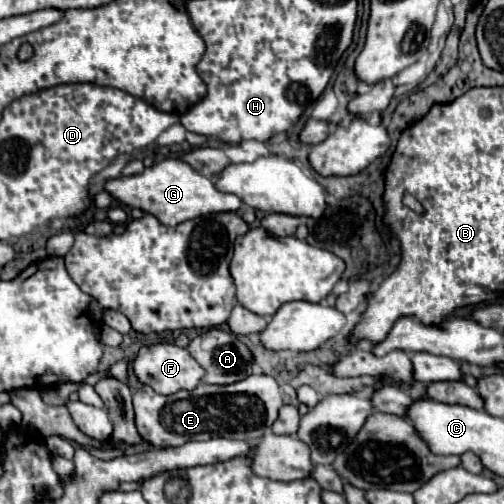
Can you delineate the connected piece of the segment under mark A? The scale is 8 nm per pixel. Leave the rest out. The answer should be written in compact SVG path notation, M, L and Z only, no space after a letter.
M208 329L194 337L188 353L206 369L202 383L234 383L252 375L252 355L248 347L232 333Z

